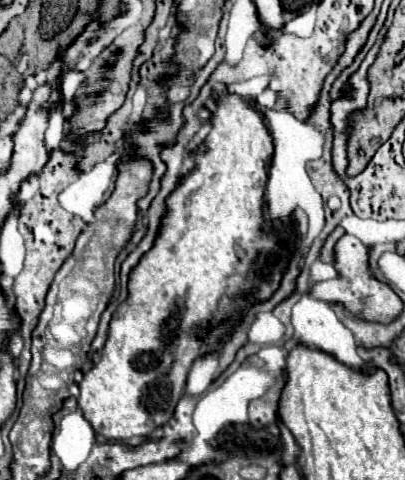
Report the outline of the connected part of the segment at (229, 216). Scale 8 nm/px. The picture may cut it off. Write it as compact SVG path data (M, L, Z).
M227 94L225 98L217 100L217 110L213 112L211 124L213 124L213 130L211 130L211 134L203 142L203 146L209 148L209 152L199 152L197 154L197 166L187 174L183 184L169 196L169 200L167 200L169 214L163 218L163 232L159 234L159 240L155 242L151 252L131 272L131 278L129 278L129 298L117 308L117 312L115 312L115 316L113 316L113 320L109 324L109 336L107 336L107 342L103 346L99 364L95 364L93 370L85 372L83 380L79 382L79 396L81 396L79 408L81 408L83 416L85 416L85 420L95 430L95 434L107 438L109 442L125 442L125 444L129 444L133 438L147 438L149 434L155 432L155 428L163 426L173 416L175 406L177 406L179 398L183 396L187 374L189 374L193 362L197 358L201 358L203 354L207 354L207 352L219 350L231 338L235 328L239 328L239 324L241 324L243 316L247 314L247 310L253 304L267 302L273 296L273 292L281 286L283 272L289 268L291 256L297 250L299 232L295 230L295 222L291 222L291 224L279 224L279 228L277 226L265 228L265 224L263 224L263 208L265 208L263 194L265 194L265 186L267 186L267 170L269 170L271 158L273 158L273 140L271 140L271 134L269 134L267 126L261 120L261 116L257 112L253 112L235 94Z

